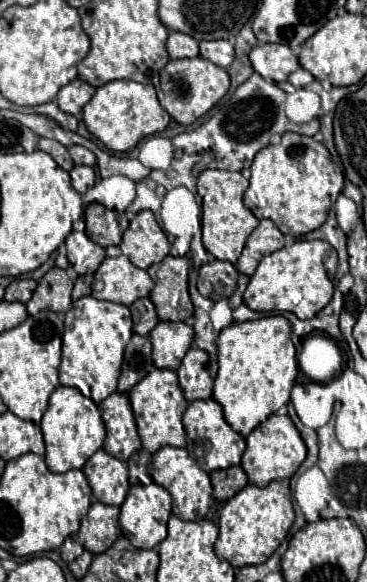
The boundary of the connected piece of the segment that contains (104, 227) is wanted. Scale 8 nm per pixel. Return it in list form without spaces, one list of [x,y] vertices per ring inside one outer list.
[[[89,204],[85,208],[83,218],[87,224],[85,234],[103,248],[111,244],[119,244],[123,232],[129,226],[129,220],[124,212],[110,210],[101,204]]]

